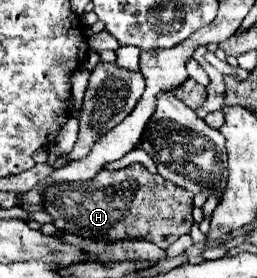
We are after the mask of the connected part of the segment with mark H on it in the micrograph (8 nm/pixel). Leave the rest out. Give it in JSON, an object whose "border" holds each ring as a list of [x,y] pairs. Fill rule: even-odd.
{"border":[[[130,164],[124,170],[100,170],[86,182],[56,182],[42,194],[44,212],[52,216],[52,224],[64,232],[104,242],[148,238],[166,248],[182,234],[190,234],[194,194],[186,188],[152,174],[142,164]]]}

